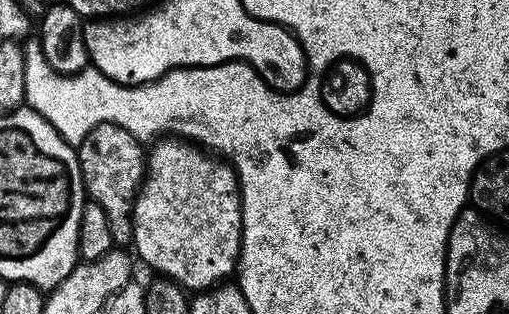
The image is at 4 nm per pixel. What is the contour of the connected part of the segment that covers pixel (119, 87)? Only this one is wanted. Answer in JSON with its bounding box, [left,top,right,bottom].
[23,37,145,145]

